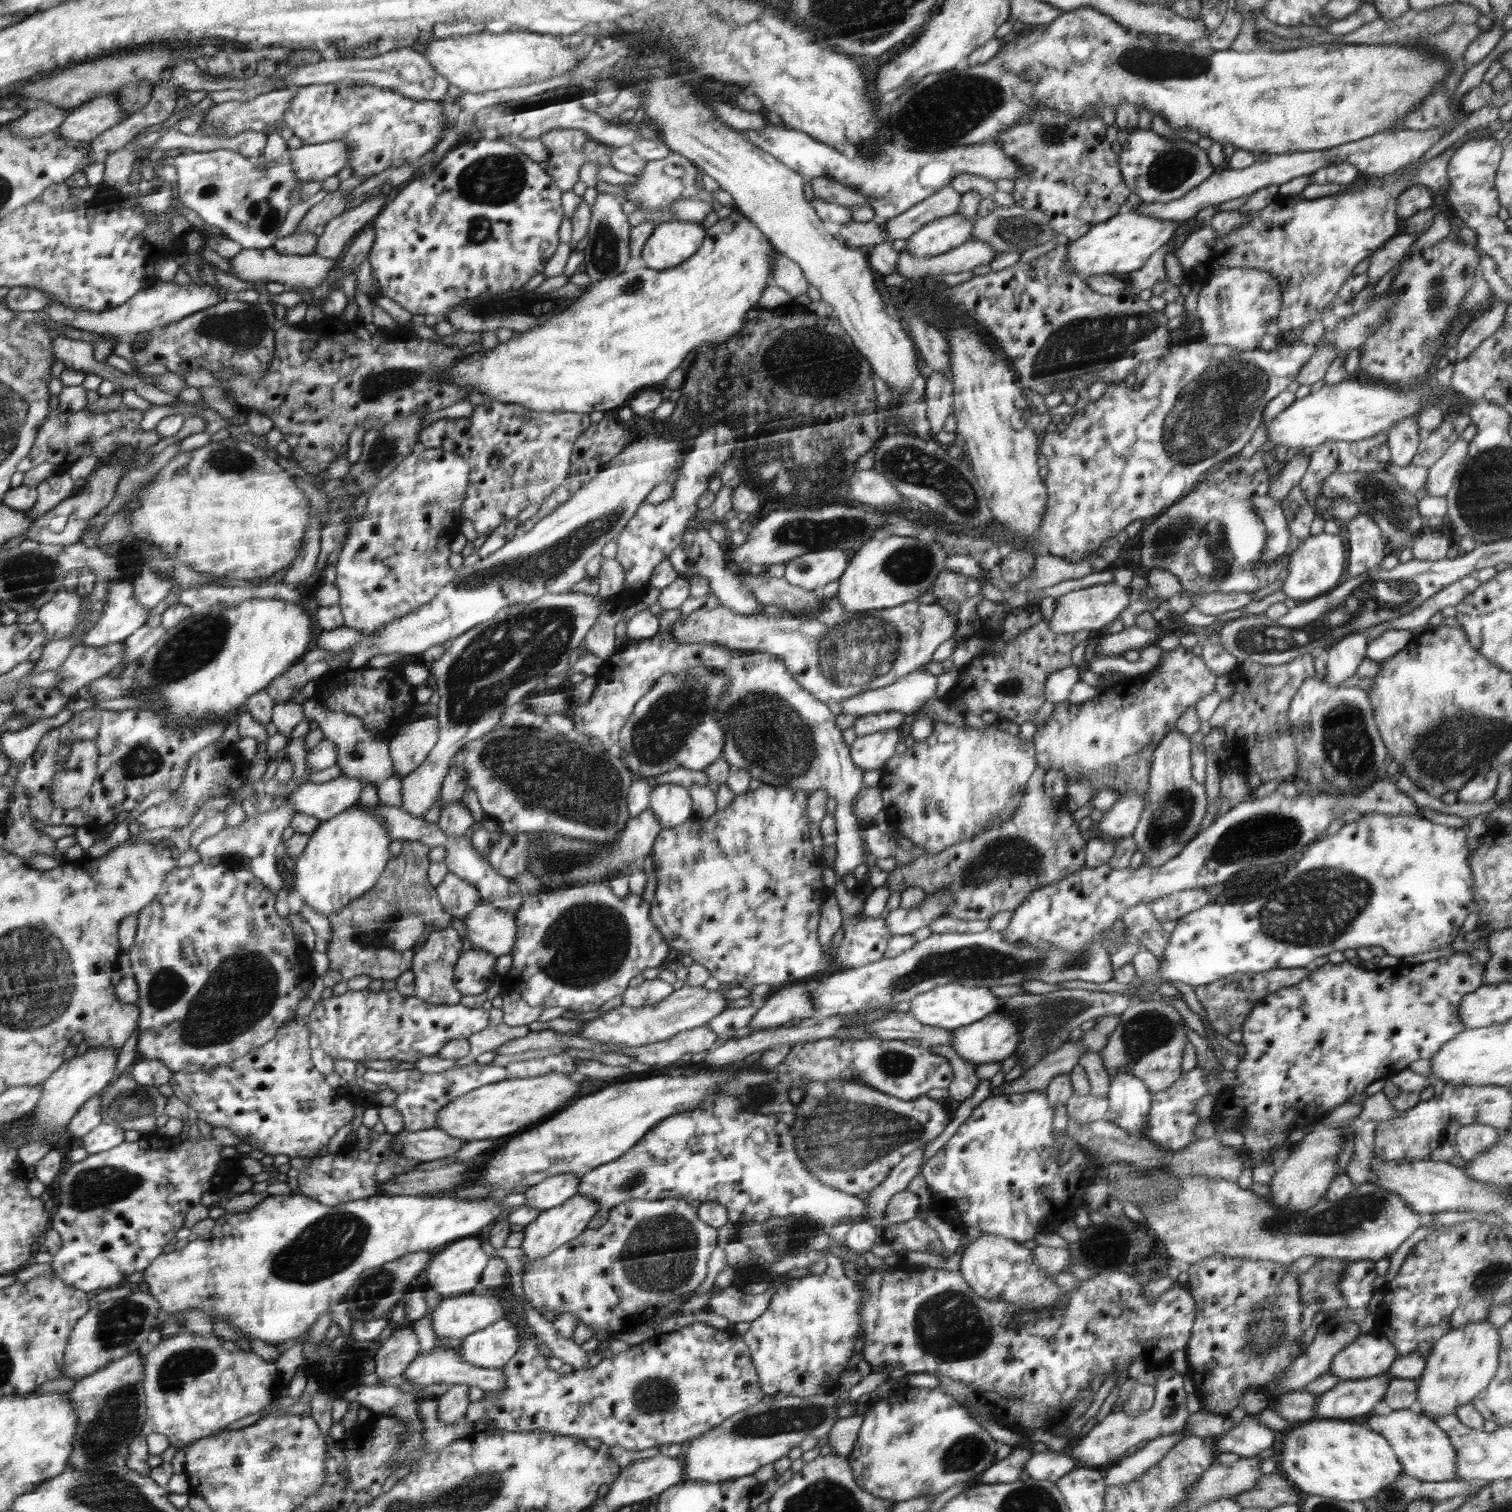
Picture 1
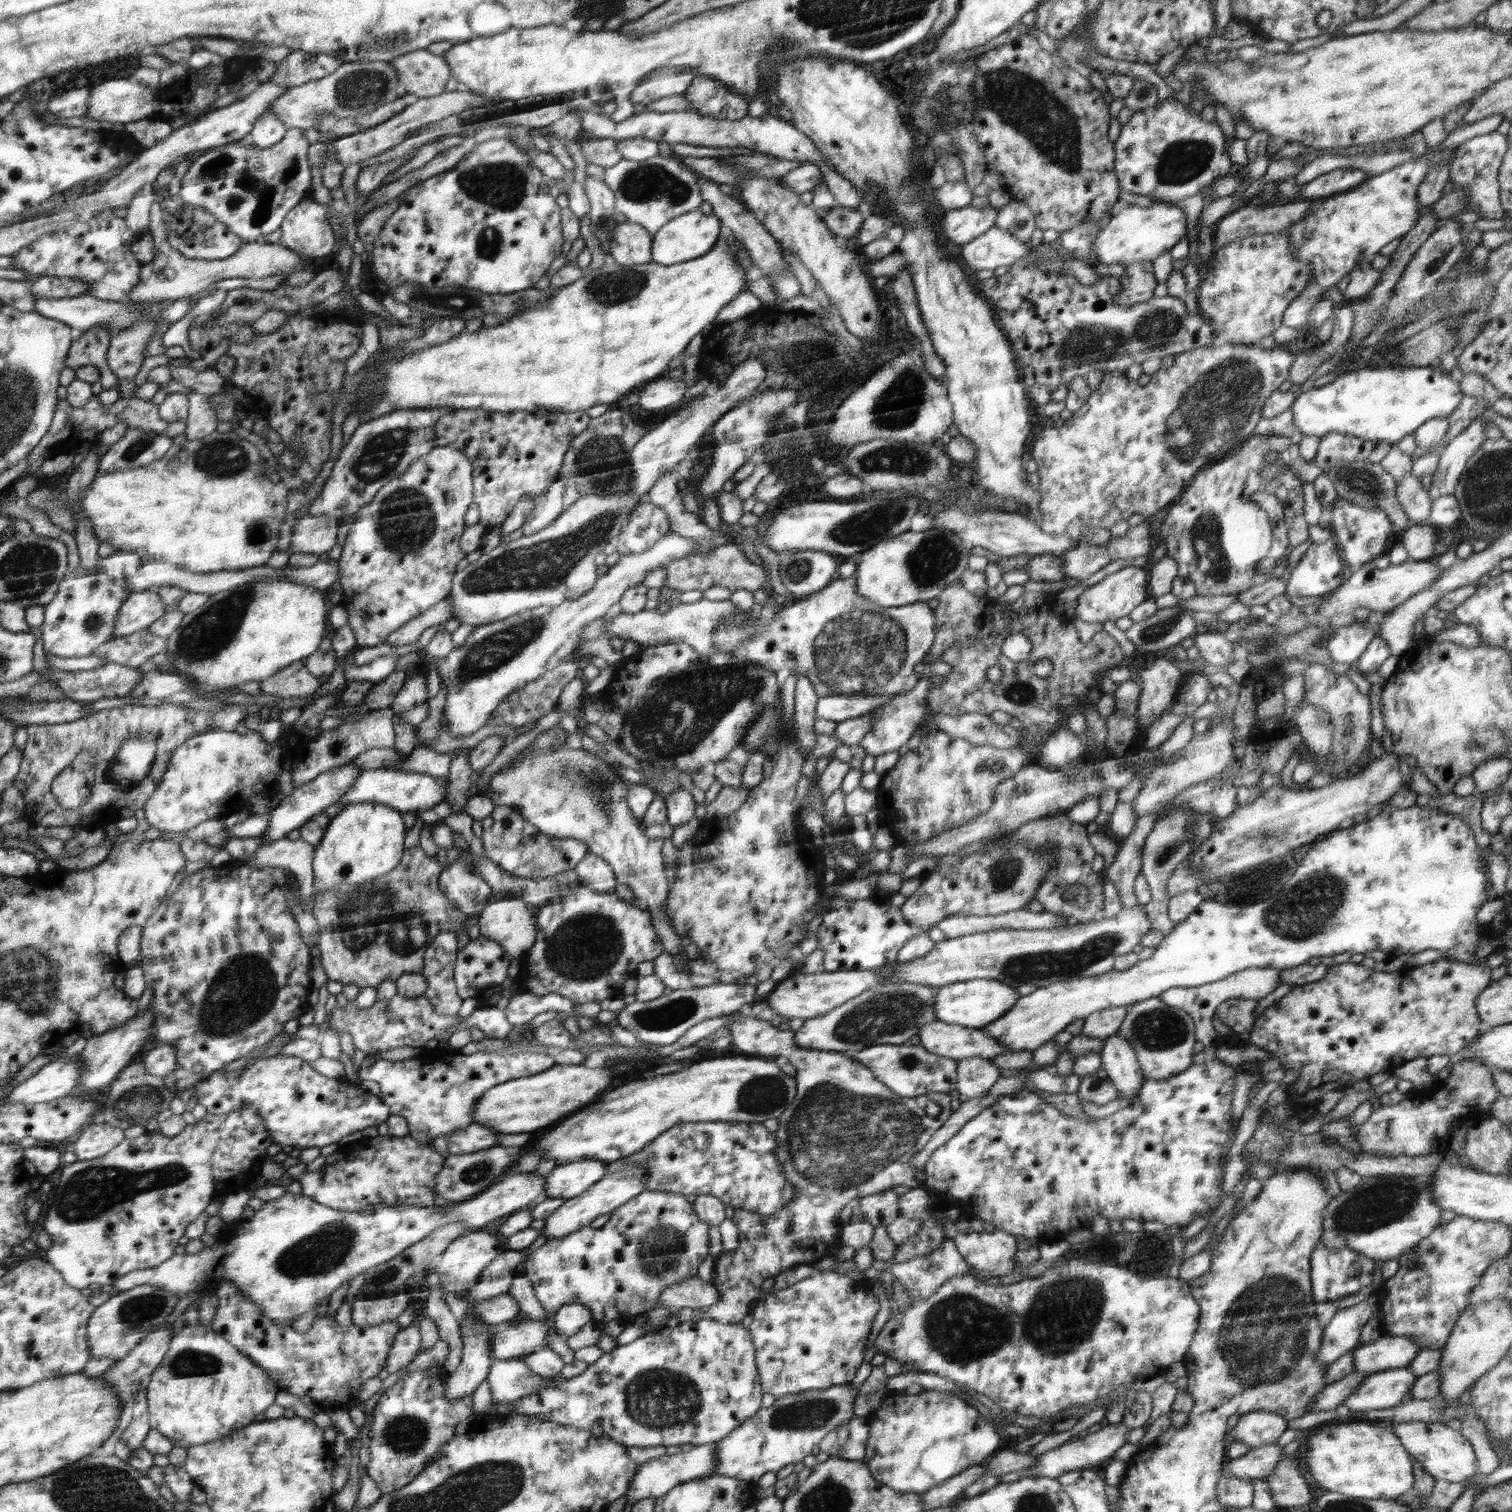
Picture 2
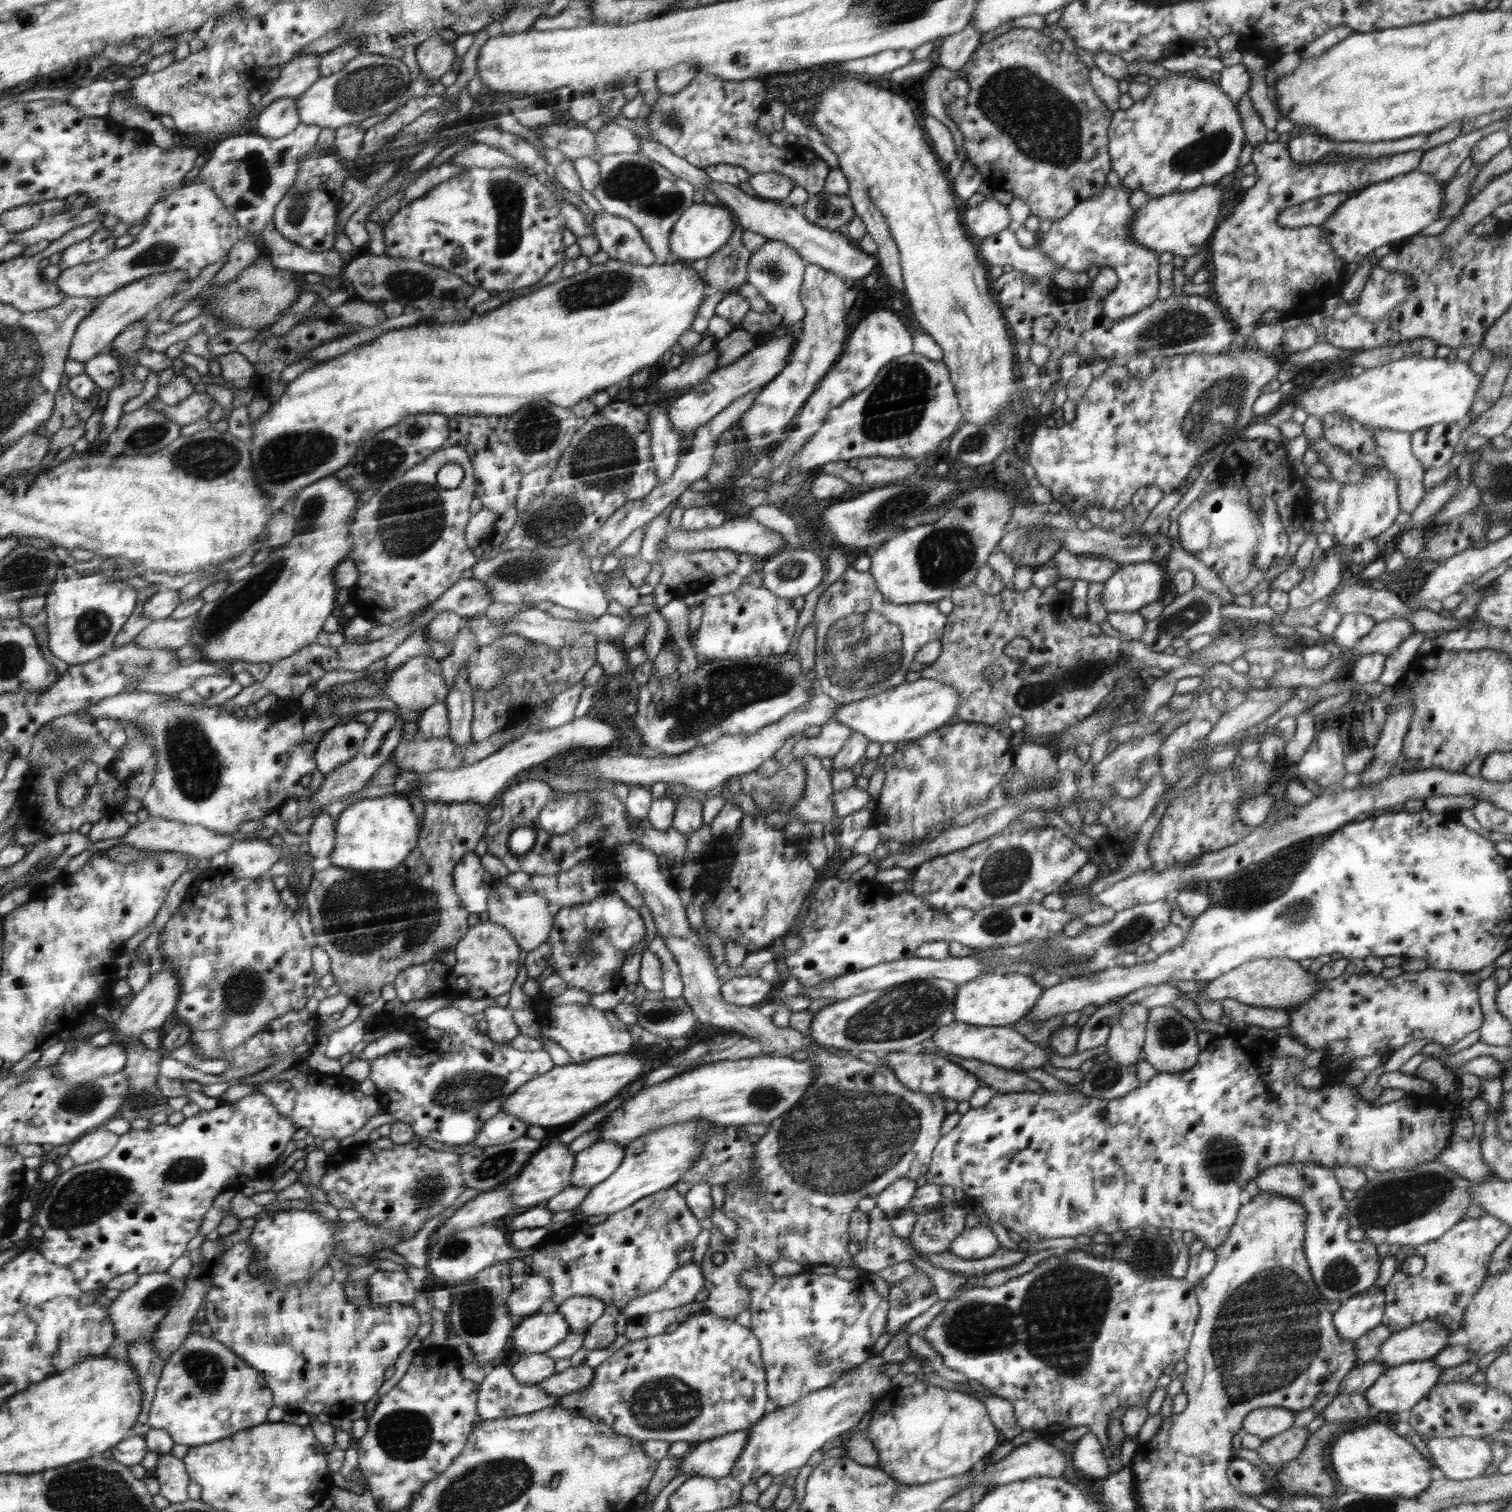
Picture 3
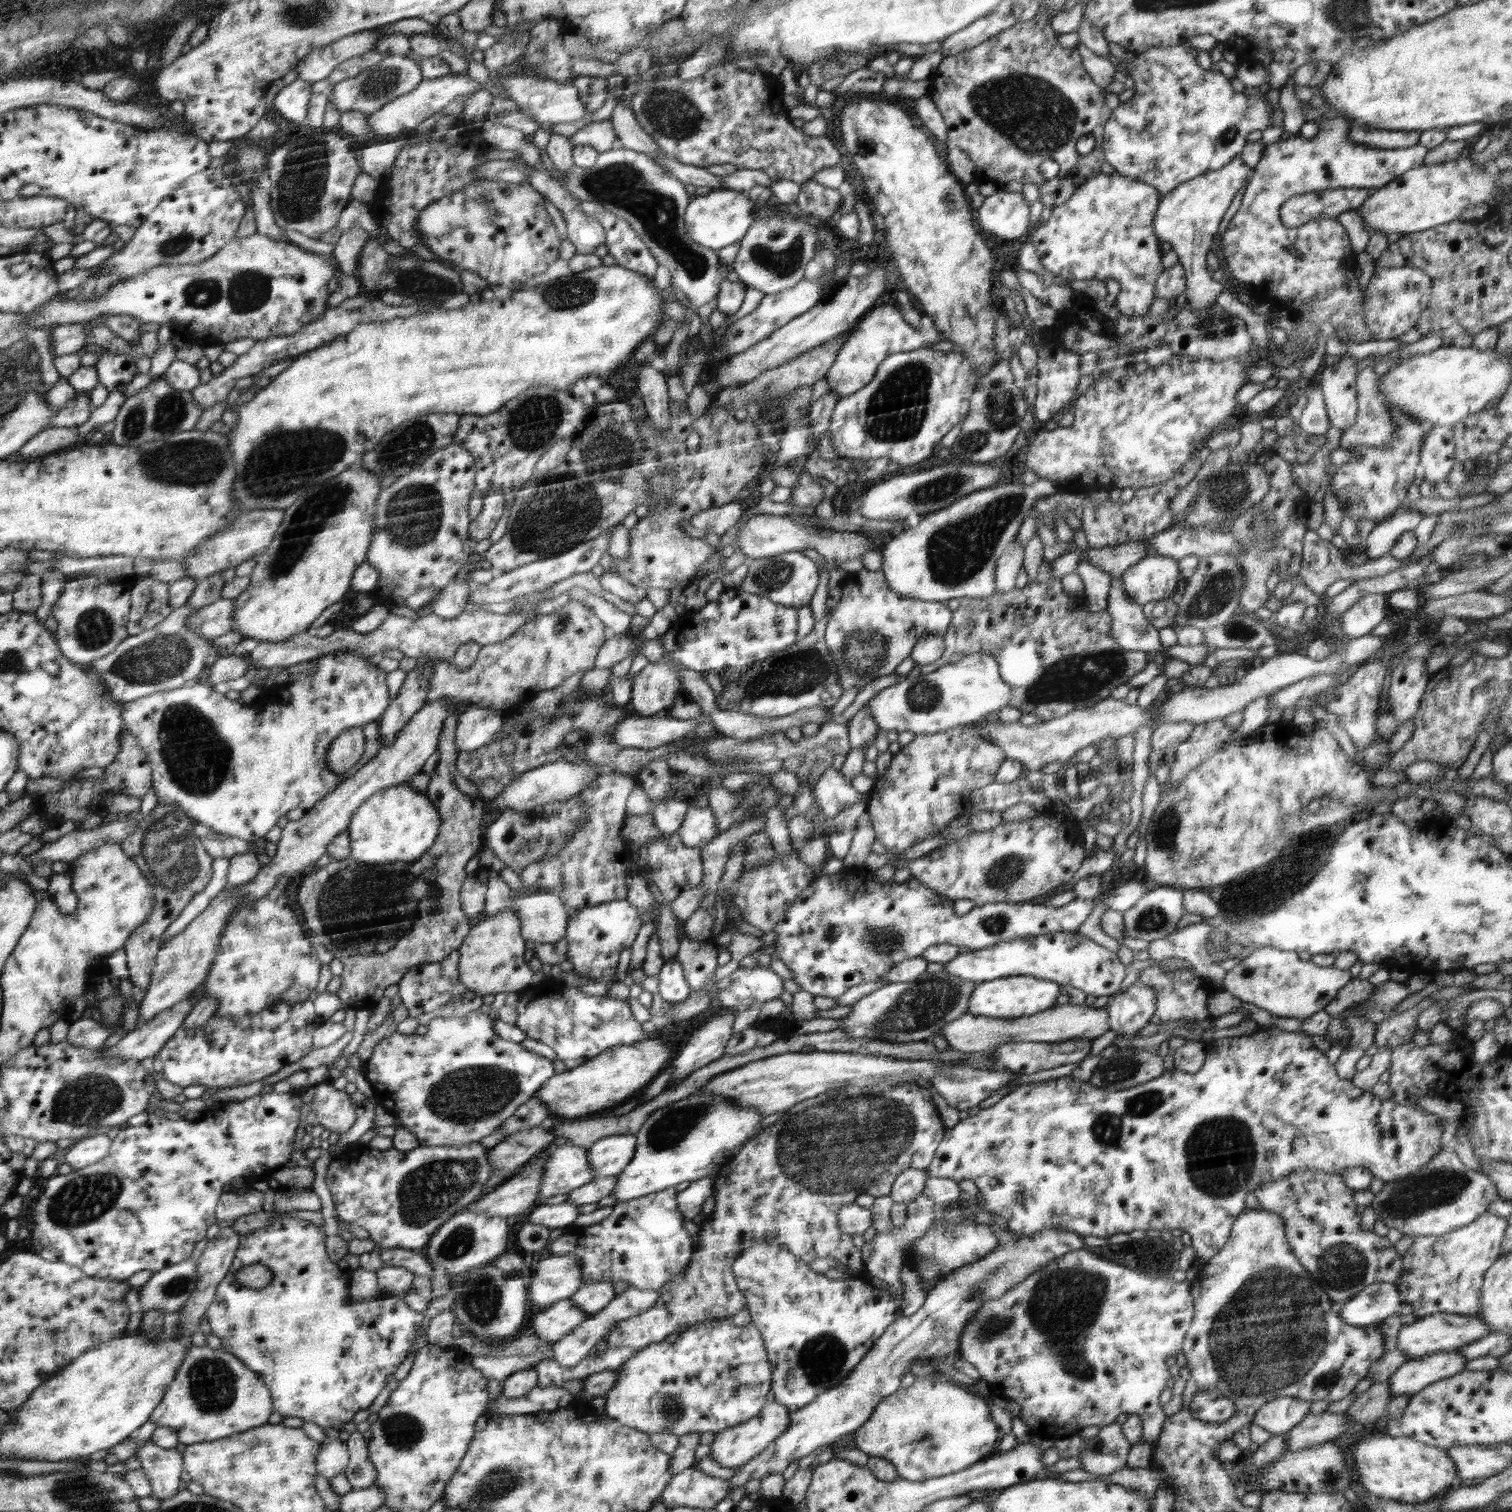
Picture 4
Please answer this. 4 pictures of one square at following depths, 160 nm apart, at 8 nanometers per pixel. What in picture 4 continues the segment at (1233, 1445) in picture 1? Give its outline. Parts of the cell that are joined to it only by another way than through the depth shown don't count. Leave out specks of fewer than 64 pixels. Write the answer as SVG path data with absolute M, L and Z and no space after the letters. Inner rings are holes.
M1292 1397L1276 1398L1256 1412L1252 1424L1262 1427L1272 1435L1282 1435L1310 1414L1311 1405L1310 1401Z

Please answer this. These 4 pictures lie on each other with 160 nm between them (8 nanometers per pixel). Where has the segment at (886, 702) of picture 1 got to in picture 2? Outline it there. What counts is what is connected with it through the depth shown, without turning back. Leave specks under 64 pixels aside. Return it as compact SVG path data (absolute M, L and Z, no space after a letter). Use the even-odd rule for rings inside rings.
M897 694L888 696L862 696L860 695L833 695L818 698L815 706L817 718L833 720L836 723L858 718L871 710L876 710L887 700L892 701Z

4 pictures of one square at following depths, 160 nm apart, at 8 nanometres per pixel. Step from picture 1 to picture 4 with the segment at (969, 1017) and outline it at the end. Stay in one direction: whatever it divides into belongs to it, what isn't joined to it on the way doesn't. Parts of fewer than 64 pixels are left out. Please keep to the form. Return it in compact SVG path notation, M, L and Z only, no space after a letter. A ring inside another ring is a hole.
M1016 975L977 983L969 996L967 1012L976 1016L991 1016L1012 1020L1050 1009L1056 1004L1062 984L1030 975Z

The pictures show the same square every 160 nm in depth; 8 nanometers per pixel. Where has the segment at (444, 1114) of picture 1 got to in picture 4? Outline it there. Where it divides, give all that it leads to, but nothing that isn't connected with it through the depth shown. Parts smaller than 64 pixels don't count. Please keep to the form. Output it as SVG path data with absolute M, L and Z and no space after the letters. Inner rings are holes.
M658 1035L648 1037L640 1044L622 1045L610 1048L601 1055L591 1058L588 1063L548 1079L541 1090L533 1098L545 1102L552 1118L568 1120L583 1116L590 1112L598 1112L602 1108L610 1108L624 1098L632 1096L636 1090L644 1088L670 1060L670 1048Z

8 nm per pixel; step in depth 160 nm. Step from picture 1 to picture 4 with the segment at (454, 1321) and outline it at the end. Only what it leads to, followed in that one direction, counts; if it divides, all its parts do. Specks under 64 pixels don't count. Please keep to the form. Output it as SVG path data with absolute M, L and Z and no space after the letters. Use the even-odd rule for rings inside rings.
M552 1254L539 1262L536 1270L529 1274L527 1284L527 1303L530 1306L545 1308L571 1297L580 1286L584 1285L581 1264L577 1256L571 1254Z

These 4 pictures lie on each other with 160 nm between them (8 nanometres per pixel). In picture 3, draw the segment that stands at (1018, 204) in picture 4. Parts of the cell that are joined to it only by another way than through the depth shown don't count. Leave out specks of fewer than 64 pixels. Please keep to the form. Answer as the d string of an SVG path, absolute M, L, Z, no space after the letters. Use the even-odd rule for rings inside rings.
M985 198L978 207L963 207L963 222L974 238L986 238L1010 226L1008 206L994 198Z

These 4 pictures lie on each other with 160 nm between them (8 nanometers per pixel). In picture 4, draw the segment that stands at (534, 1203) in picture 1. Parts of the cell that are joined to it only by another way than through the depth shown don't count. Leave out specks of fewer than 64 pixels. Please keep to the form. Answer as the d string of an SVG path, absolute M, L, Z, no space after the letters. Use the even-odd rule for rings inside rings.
M618 1134L596 1141L588 1149L590 1169L598 1177L616 1177L634 1156L635 1134Z

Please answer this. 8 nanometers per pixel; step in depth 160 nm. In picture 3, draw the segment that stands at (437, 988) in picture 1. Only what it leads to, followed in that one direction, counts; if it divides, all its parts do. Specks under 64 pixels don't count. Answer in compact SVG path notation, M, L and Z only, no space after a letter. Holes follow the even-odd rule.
M454 1005L445 1006L426 1018L428 1025L441 1030L443 1036L434 1044L436 1052L406 1052L406 1046L388 1052L370 1061L371 1071L367 1076L376 1084L375 1096L383 1112L395 1120L408 1123L414 1133L414 1141L430 1138L445 1145L461 1145L473 1142L486 1120L496 1116L505 1101L518 1087L552 1071L554 1064L544 1049L536 1051L514 1050L492 1041L478 1031L478 1021Z

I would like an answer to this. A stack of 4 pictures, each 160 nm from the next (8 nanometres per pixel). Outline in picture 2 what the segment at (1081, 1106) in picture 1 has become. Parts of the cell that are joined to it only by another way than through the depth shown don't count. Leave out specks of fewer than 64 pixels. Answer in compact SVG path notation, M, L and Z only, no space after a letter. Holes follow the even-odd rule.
M1102 1068L1092 1072L1090 1075L1081 1077L1078 1090L1075 1092L1080 1102L1092 1102L1102 1106L1116 1100L1117 1090L1108 1078L1106 1071Z

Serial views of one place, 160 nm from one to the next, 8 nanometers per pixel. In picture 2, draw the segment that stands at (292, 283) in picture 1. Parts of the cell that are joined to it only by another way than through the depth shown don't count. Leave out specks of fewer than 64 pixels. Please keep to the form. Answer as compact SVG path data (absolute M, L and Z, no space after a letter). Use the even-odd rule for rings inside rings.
M172 162L160 171L156 177L157 185L152 206L149 213L149 227L153 236L153 243L159 250L157 255L147 263L142 264L139 283L129 292L126 299L133 303L145 302L174 302L177 298L193 296L224 278L266 278L275 274L290 274L296 270L303 270L306 263L297 252L277 243L251 242L243 244L232 256L220 260L202 260L199 258L186 258L182 253L173 249L167 243L167 232L164 223L164 214L159 203L158 195L168 190L168 184L174 175L177 162Z

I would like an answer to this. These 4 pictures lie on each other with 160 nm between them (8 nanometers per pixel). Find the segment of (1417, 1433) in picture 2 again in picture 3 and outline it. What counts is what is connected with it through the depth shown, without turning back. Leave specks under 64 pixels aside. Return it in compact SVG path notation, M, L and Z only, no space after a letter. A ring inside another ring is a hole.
M1430 1438L1425 1440L1439 1476L1452 1480L1480 1477L1493 1459L1491 1445L1478 1438Z

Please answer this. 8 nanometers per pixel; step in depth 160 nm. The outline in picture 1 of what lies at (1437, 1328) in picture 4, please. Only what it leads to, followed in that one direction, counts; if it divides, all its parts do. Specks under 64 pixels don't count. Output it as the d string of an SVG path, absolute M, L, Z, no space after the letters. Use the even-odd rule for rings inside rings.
M1360 1334L1334 1355L1328 1373L1342 1381L1376 1377L1390 1370L1397 1358L1395 1346L1386 1337Z

